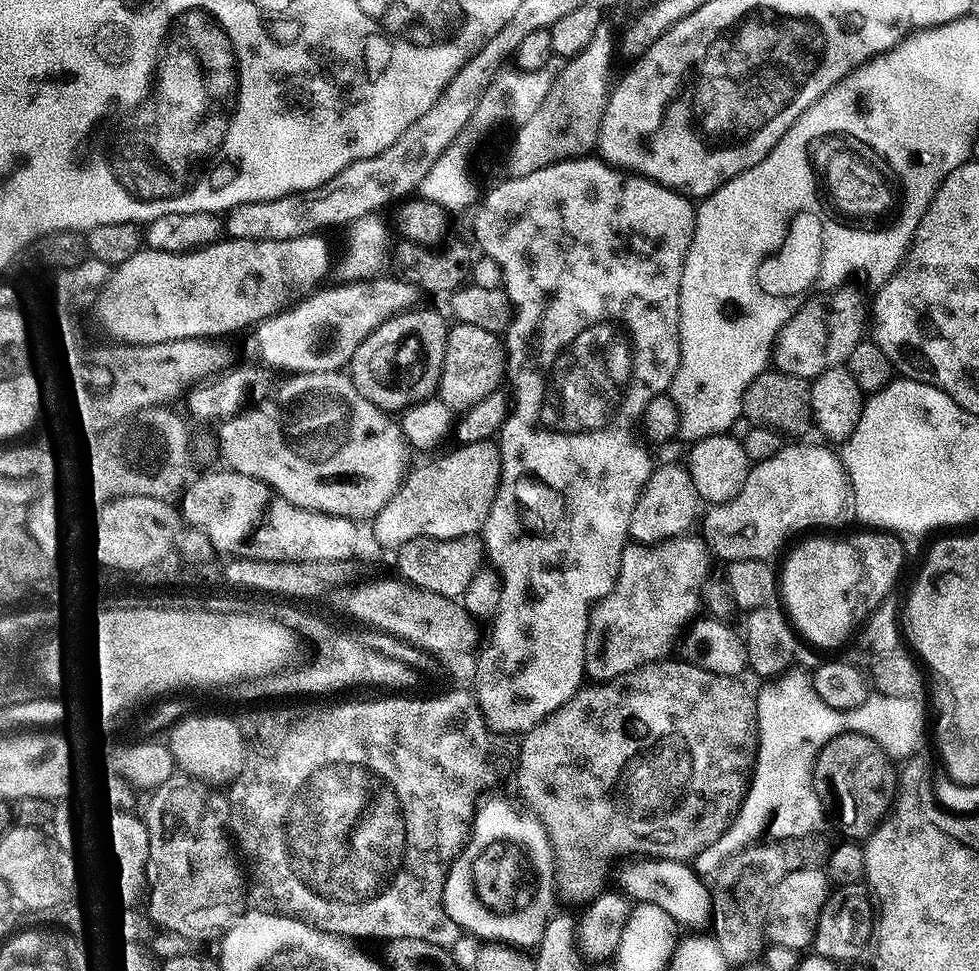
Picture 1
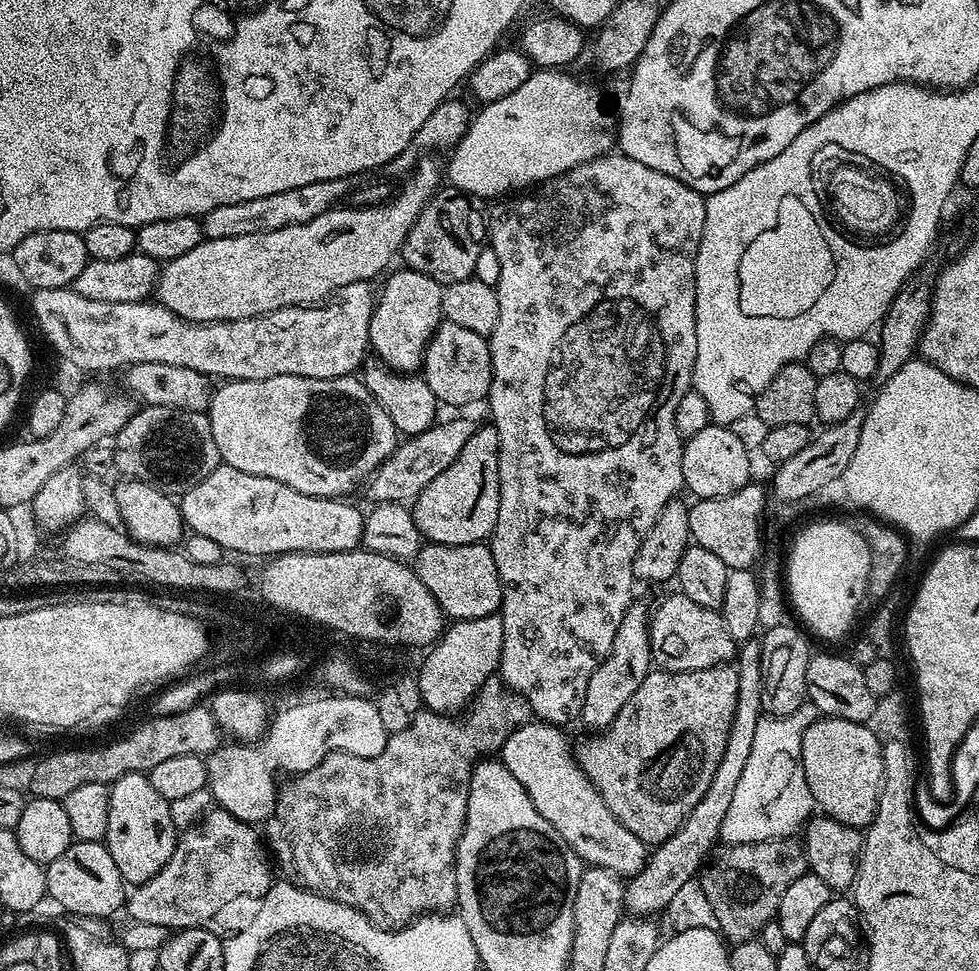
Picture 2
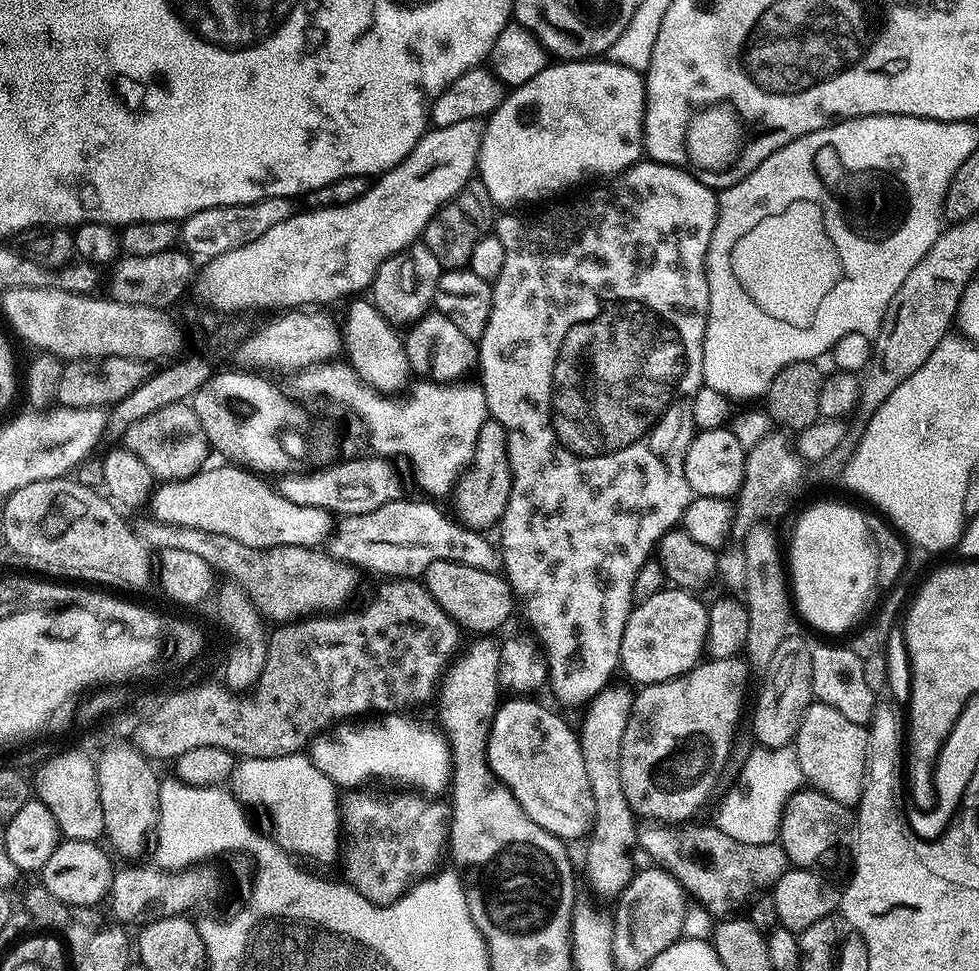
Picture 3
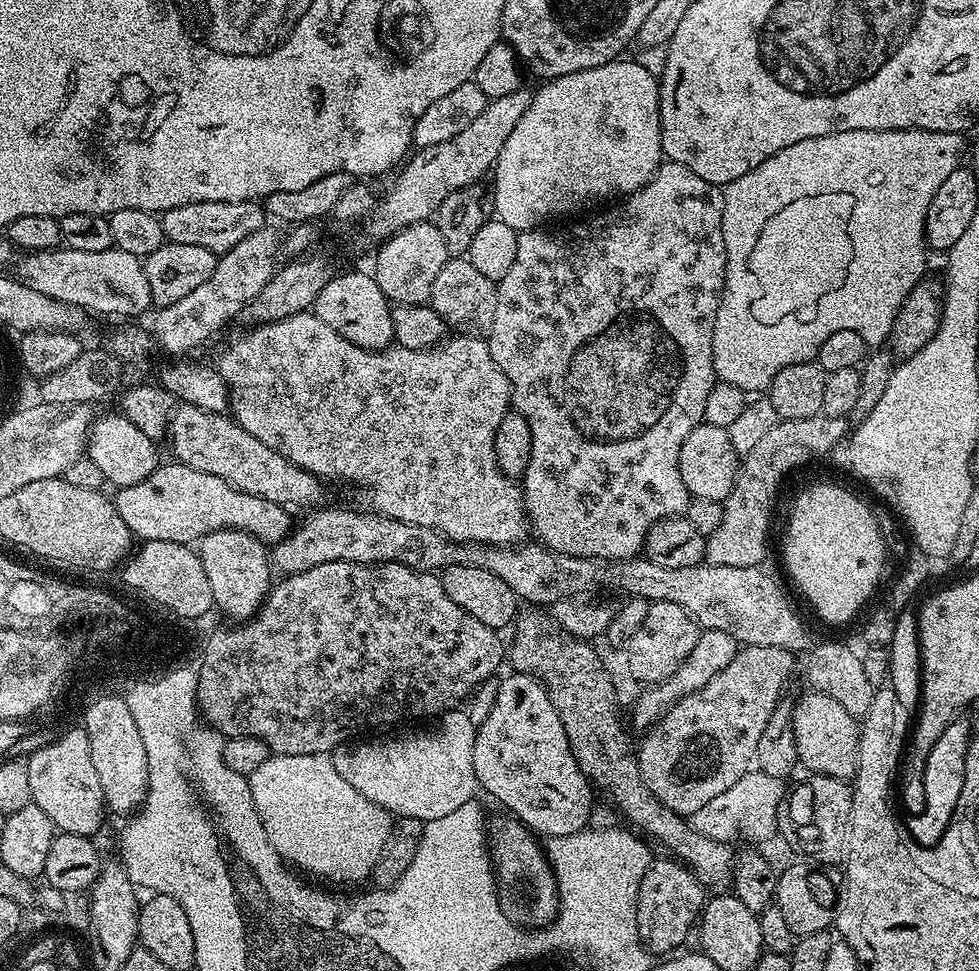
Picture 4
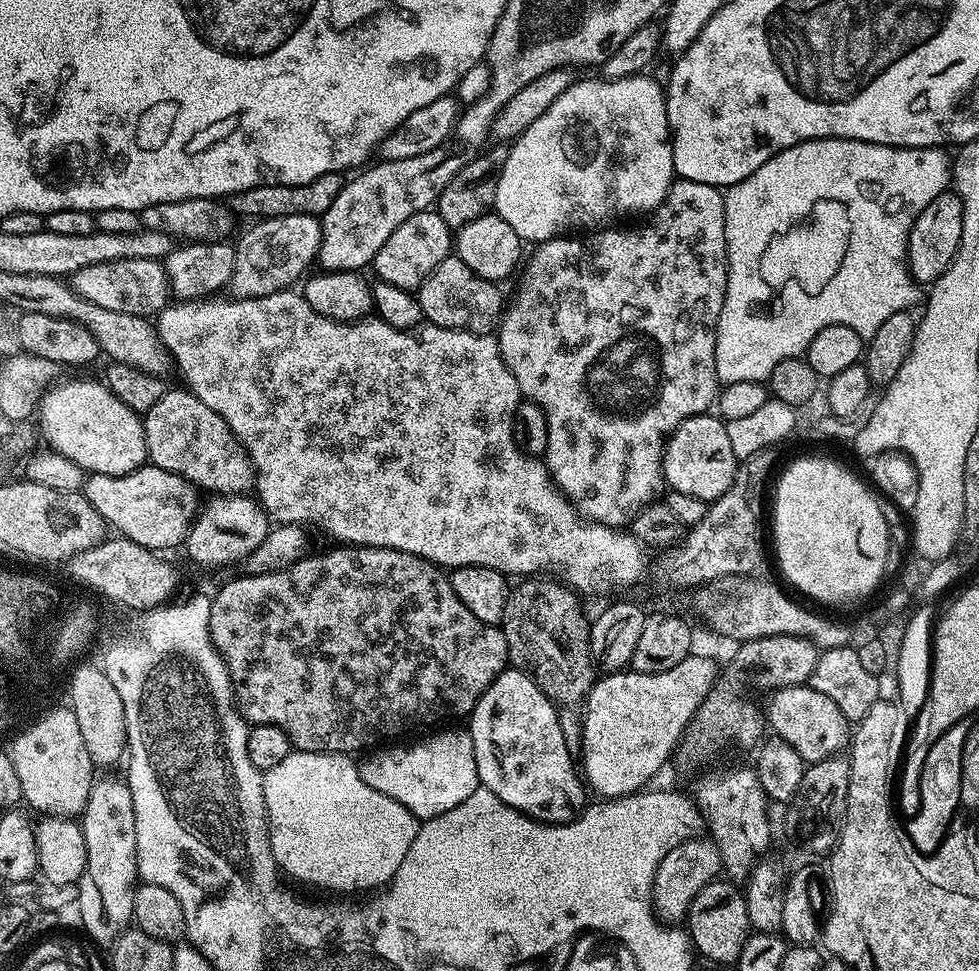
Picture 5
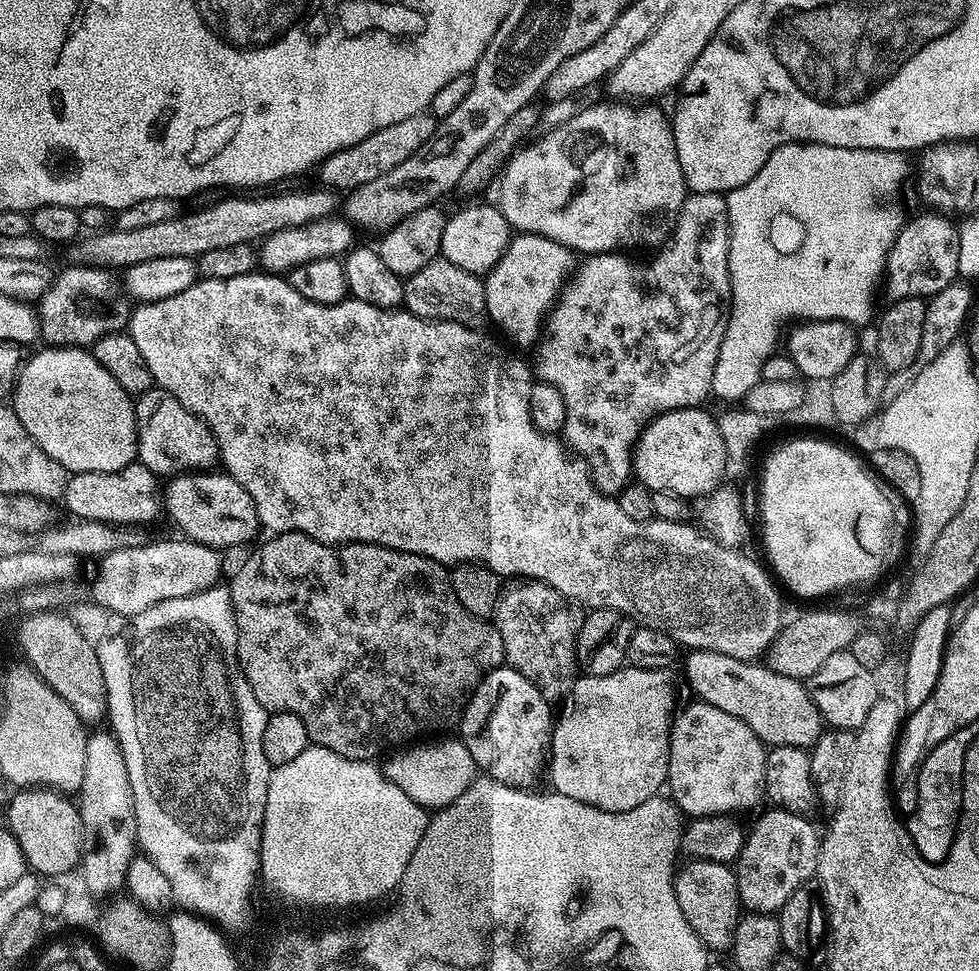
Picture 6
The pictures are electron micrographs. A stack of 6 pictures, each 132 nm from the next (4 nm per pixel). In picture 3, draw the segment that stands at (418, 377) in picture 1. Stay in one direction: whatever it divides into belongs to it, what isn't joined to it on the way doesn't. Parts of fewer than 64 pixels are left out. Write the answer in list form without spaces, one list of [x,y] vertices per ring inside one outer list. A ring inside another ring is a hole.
[[[417,242],[382,262],[378,274],[372,279],[370,299],[376,309],[394,326],[411,326],[428,315],[433,307],[441,271],[438,258],[430,254],[423,243]]]

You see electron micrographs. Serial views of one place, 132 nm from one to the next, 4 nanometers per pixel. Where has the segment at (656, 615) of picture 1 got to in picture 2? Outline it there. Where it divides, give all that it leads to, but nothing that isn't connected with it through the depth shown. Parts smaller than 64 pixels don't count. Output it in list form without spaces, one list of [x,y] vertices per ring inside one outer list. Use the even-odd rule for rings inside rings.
[[[632,602],[624,612],[612,642],[612,649],[608,657],[601,660],[594,670],[590,682],[586,686],[584,703],[579,709],[578,716],[584,719],[588,730],[603,730],[618,714],[618,710],[638,690],[638,686],[644,681],[653,667],[652,651],[650,650],[650,638],[648,637],[648,622],[650,619],[649,609],[643,608],[638,602]]]

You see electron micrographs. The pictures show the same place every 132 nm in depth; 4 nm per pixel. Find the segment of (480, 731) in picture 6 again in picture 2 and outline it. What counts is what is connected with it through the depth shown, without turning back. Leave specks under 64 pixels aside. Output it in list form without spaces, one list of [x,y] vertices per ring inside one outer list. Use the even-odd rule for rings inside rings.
[[[525,722],[508,735],[498,756],[505,766],[522,782],[526,794],[534,802],[538,814],[562,841],[573,857],[581,856],[585,865],[604,868],[621,878],[636,876],[650,855],[649,849],[602,802],[592,781],[581,771],[559,727],[547,722]]]

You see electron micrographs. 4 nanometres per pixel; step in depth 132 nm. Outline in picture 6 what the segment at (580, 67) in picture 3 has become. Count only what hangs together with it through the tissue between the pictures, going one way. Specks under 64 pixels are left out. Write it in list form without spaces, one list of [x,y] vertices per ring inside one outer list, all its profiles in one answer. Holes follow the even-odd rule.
[[[614,102],[608,103],[612,104],[596,104],[593,108],[584,108],[581,112],[574,113],[573,116],[565,122],[565,124],[560,124],[557,128],[550,129],[549,132],[541,138],[541,140],[533,139],[527,146],[521,147],[519,151],[517,151],[515,155],[513,155],[512,158],[504,164],[502,168],[502,175],[504,174],[504,177],[500,180],[500,200],[498,199],[498,207],[500,213],[508,219],[509,225],[511,225],[517,233],[523,234],[525,232],[529,232],[535,236],[545,236],[551,240],[557,240],[559,244],[566,246],[567,248],[571,248],[573,253],[576,254],[581,254],[580,252],[584,252],[583,254],[595,254],[598,252],[620,252],[621,250],[628,250],[624,248],[652,248],[651,250],[656,250],[659,249],[661,245],[667,241],[668,237],[672,235],[672,230],[676,226],[676,220],[680,217],[680,211],[684,205],[684,198],[689,195],[690,189],[688,185],[684,183],[682,166],[678,162],[678,154],[676,153],[676,143],[672,137],[671,123],[669,123],[663,113],[661,113],[656,106],[631,106],[628,104],[617,104]]]

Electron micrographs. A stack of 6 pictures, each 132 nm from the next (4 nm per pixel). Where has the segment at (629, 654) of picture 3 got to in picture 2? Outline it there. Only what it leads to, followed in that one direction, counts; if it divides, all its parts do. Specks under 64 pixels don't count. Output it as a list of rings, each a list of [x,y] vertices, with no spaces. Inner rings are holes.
[[[679,594],[666,597],[656,609],[651,609],[648,637],[653,665],[666,672],[718,668],[735,661],[738,651],[738,641],[726,630],[717,609],[698,606],[698,602]]]

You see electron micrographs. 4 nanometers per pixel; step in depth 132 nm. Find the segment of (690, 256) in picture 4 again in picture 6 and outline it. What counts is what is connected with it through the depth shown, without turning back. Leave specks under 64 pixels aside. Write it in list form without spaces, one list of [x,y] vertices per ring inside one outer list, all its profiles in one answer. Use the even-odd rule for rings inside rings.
[[[692,192],[685,196],[684,205],[680,211],[680,217],[676,220],[676,226],[672,230],[672,235],[668,237],[666,243],[655,253],[656,256],[649,264],[635,264],[632,260],[627,260],[627,255],[620,252],[598,252],[587,257],[588,260],[576,270],[571,282],[567,285],[564,292],[561,293],[560,299],[557,301],[556,307],[550,314],[550,321],[544,336],[544,339],[539,343],[540,357],[537,358],[536,364],[534,360],[534,368],[538,373],[539,379],[546,384],[556,384],[558,390],[562,394],[562,398],[566,402],[566,422],[562,429],[563,439],[566,441],[569,449],[575,450],[577,453],[583,454],[589,465],[593,480],[596,481],[596,487],[605,494],[615,494],[621,492],[623,488],[630,482],[630,477],[633,475],[632,470],[632,453],[634,451],[635,443],[639,439],[640,433],[643,431],[645,424],[656,416],[662,415],[664,412],[673,412],[676,408],[698,408],[705,402],[704,399],[709,399],[712,396],[712,379],[714,378],[714,366],[718,362],[718,350],[722,346],[722,338],[726,334],[726,326],[728,325],[728,318],[732,311],[732,287],[730,286],[730,270],[728,269],[728,201],[721,193],[718,192]]]

